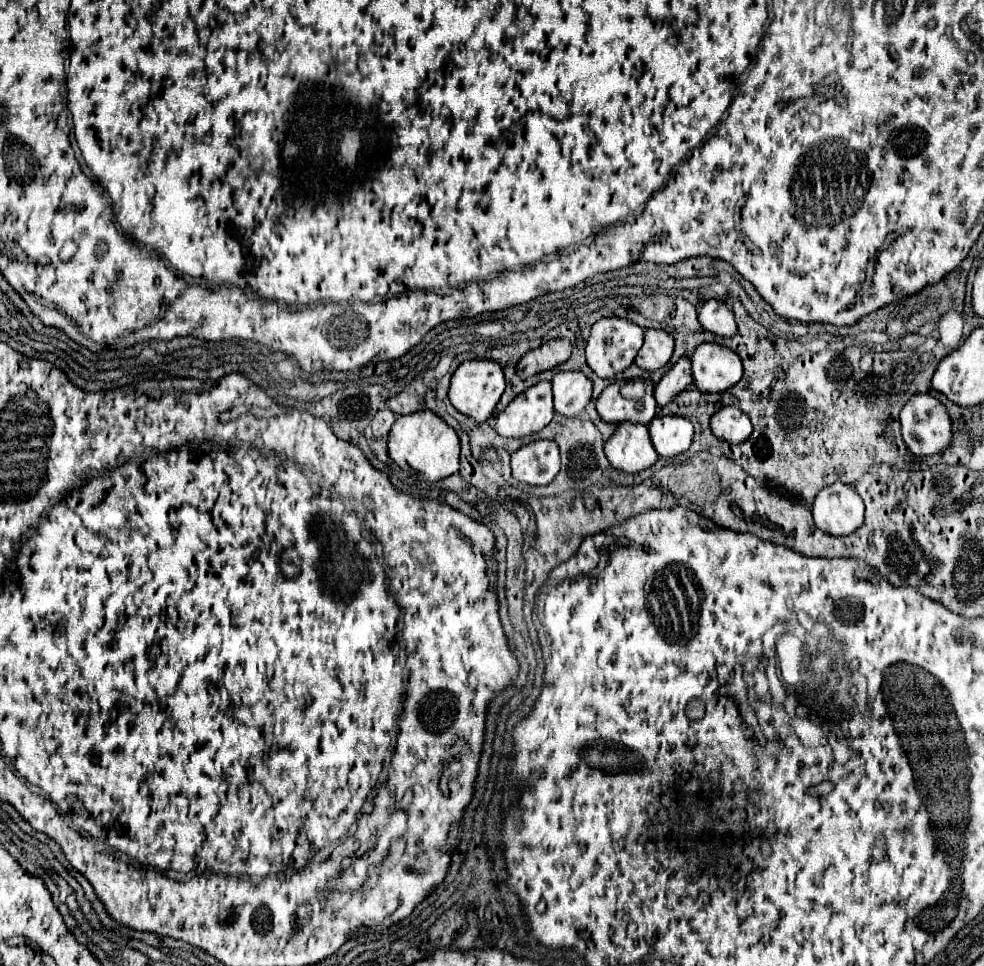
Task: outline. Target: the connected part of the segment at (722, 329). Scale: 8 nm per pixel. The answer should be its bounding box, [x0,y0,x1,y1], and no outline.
[698,300,736,336]

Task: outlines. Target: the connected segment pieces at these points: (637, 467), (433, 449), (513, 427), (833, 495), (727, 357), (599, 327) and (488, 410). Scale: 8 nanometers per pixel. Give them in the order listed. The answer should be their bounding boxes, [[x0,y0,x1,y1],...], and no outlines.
[[604,424,658,474],[388,410,460,482],[494,380,552,438],[812,482,864,536],[690,342,742,392],[586,316,644,378],[448,360,506,424]]

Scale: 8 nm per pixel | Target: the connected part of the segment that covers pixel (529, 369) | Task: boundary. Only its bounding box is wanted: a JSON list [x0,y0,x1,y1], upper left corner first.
[516,338,572,378]

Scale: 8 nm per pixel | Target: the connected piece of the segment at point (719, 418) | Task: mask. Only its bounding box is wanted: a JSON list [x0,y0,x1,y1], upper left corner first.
[710,406,752,444]

